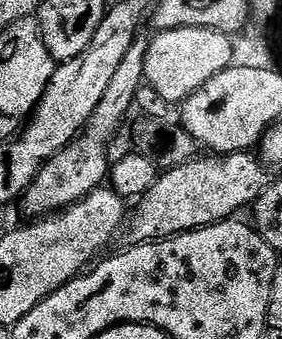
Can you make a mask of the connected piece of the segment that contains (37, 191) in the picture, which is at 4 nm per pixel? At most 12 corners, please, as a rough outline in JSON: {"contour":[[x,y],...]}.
{"contour":[[149,37],[128,48],[86,129],[20,199],[37,220],[107,181],[110,141],[144,85]]}

